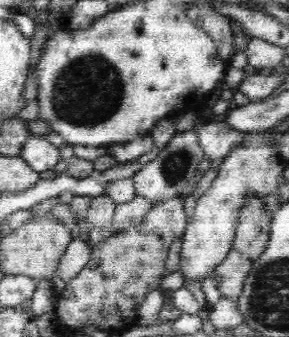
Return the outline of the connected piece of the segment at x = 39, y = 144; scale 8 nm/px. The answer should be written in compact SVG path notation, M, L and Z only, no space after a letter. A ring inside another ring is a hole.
M44 136L30 137L24 143L19 157L23 158L36 172L53 169L60 160L58 148L46 141Z

